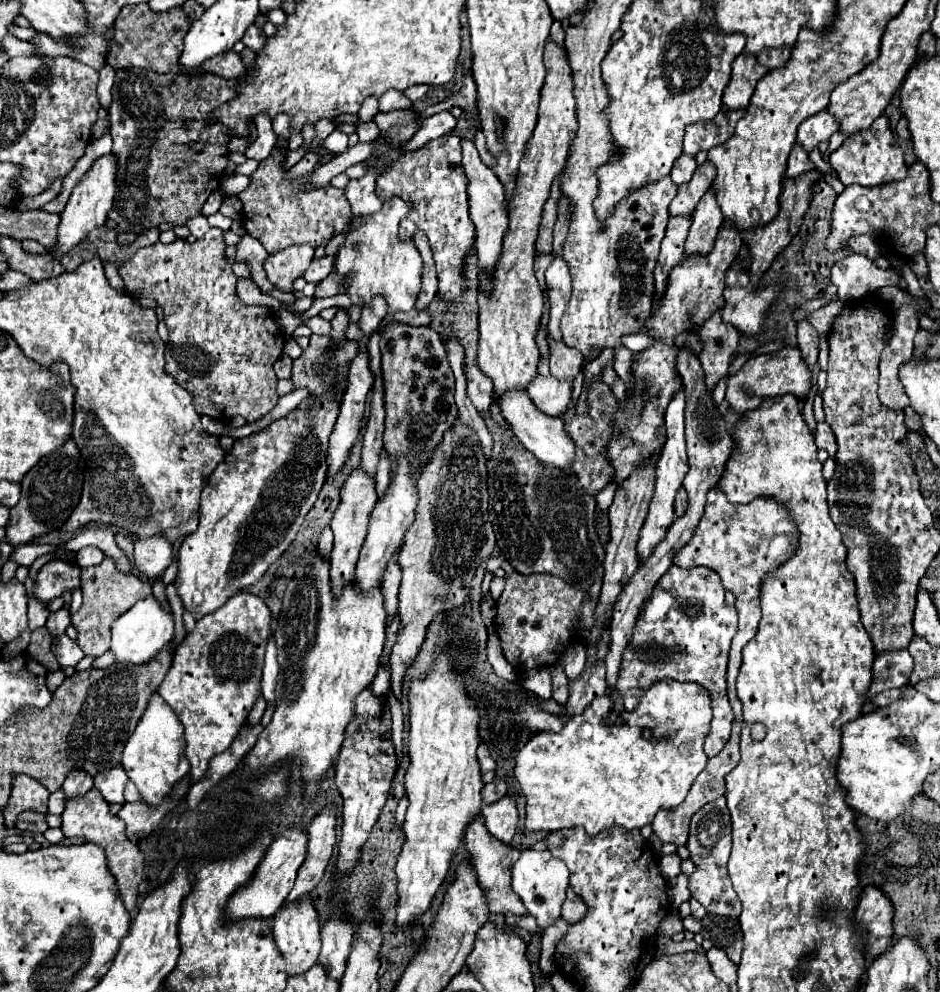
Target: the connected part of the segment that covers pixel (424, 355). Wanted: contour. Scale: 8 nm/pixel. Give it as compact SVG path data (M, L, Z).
M389 323L381 331L381 357L383 357L383 381L385 381L385 449L391 457L391 469L399 467L399 455L407 455L411 465L411 473L419 475L419 471L427 465L427 457L439 445L439 439L447 427L457 419L457 405L453 401L453 371L447 363L447 353L443 347L443 339L431 327L411 327L405 323Z

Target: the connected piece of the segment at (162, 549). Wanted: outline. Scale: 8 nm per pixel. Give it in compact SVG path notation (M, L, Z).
M165 535L135 541L135 565L149 579L159 577L171 563L171 543Z

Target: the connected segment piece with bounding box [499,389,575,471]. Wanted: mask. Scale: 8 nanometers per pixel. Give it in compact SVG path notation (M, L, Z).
M511 389L499 395L499 409L503 419L509 423L509 427L513 429L515 437L543 463L543 465L553 465L559 467L563 471L571 471L571 459L575 457L575 445L571 445L571 439L567 439L567 433L563 431L563 421L557 417L549 417L543 415L543 411L539 411L535 407L535 403L531 403L529 395L525 389Z

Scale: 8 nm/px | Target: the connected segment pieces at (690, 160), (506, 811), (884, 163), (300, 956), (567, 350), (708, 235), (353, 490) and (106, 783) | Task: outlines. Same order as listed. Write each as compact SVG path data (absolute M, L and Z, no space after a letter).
M681 155L677 161L675 161L675 167L671 169L671 177L673 177L673 183L675 185L683 185L687 183L693 173L697 169L697 163L695 163L695 157L693 155Z
M509 795L499 799L499 803L485 805L481 809L481 815L483 815L485 825L493 837L501 839L503 843L511 843L511 839L515 835L517 821L519 821L519 813L517 813L515 801Z
M881 115L873 121L873 125L867 131L859 131L845 139L845 143L831 153L829 157L831 165L837 169L839 181L843 185L861 185L861 187L879 187L891 181L901 181L907 175L907 165L903 161L903 151L899 145L895 145L893 133L889 131L889 119Z
M301 895L297 901L293 901L291 905L279 909L273 917L273 935L275 935L275 943L279 947L279 951L285 957L285 965L287 965L287 973L289 975L299 975L303 971L307 971L313 963L317 963L317 955L321 949L321 939L319 939L319 915L313 907L313 899L311 895Z
M551 335L547 337L549 343L549 359L551 359L551 373L555 377L571 377L575 379L579 375L581 363L583 363L583 355L579 355L579 351L575 351L573 347L567 347L563 341L553 339Z
M709 189L693 211L693 223L685 241L687 255L705 255L711 251L717 231L723 225L723 213L717 205L715 191Z
M357 465L351 475L345 479L341 487L341 503L335 509L335 517L331 521L331 529L335 533L335 543L331 551L331 577L333 577L333 591L339 593L347 583L353 581L355 573L355 563L359 559L361 545L367 537L367 523L371 509L377 503L377 493L375 493L375 479L363 471L361 465Z
M117 763L115 767L95 775L95 787L101 791L101 795L109 803L125 803L123 789L125 789L127 781L129 781L129 777L127 777L127 773L125 773L121 763Z

